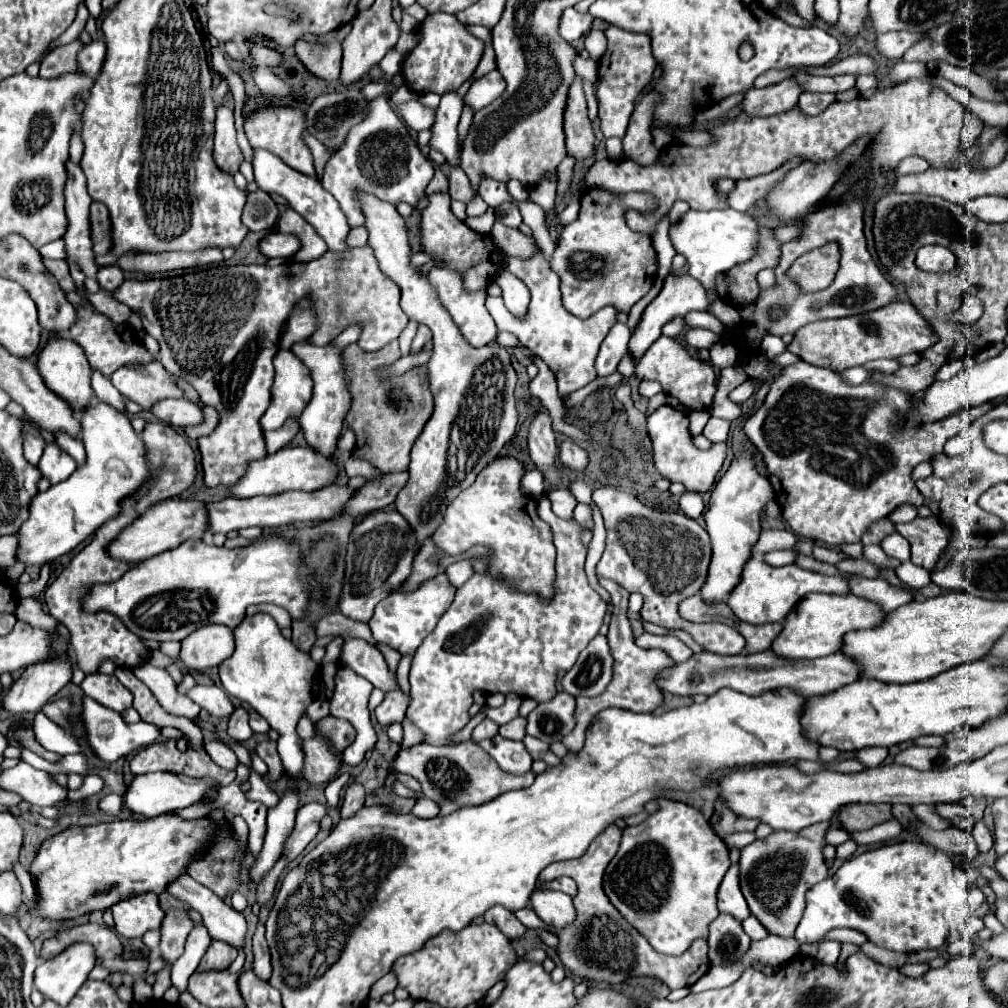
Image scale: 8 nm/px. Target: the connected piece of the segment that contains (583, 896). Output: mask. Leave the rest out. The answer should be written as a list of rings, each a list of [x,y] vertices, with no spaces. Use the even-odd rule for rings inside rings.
[[[611,824],[603,834],[599,834],[587,852],[575,860],[565,860],[565,862],[555,862],[547,866],[540,874],[541,884],[556,879],[561,876],[571,876],[577,886],[579,894],[575,896],[573,904],[577,910],[577,918],[571,926],[557,930],[559,944],[553,948],[559,962],[577,978],[585,982],[601,982],[601,984],[621,984],[627,978],[633,976],[653,976],[657,980],[663,980],[669,990],[677,988],[689,988],[695,984],[707,970],[709,970],[709,960],[707,960],[707,940],[697,938],[689,950],[685,950],[683,956],[667,956],[655,952],[649,942],[611,906],[611,900],[607,898],[603,890],[603,874],[605,866],[611,862],[611,858],[617,854],[621,842],[621,828]]]

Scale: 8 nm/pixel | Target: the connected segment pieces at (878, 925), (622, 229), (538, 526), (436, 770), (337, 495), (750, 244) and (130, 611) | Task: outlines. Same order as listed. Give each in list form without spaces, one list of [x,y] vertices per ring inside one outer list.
[[[923,842],[889,844],[877,850],[869,850],[861,856],[849,858],[835,872],[835,876],[825,878],[807,892],[807,908],[795,930],[795,940],[799,944],[811,944],[823,940],[823,936],[833,928],[855,928],[885,950],[893,952],[935,950],[945,944],[947,934],[950,932],[950,917],[946,917],[946,912],[964,911],[968,916],[978,915],[978,910],[984,902],[985,896],[981,889],[967,882],[966,869],[957,866],[945,852]]]
[[[587,188],[581,196],[581,210],[577,220],[567,224],[559,236],[551,270],[561,278],[563,306],[579,316],[587,318],[603,306],[615,306],[619,312],[629,312],[651,288],[657,272],[657,254],[653,250],[651,238],[643,232],[633,232],[625,222],[625,212],[631,208],[631,194],[611,194],[603,188]]]
[[[501,456],[495,458],[491,464],[487,464],[473,486],[463,490],[447,508],[445,518],[441,526],[435,530],[431,540],[449,556],[463,554],[471,546],[485,546],[491,550],[489,564],[487,564],[487,574],[495,576],[497,580],[509,584],[517,592],[525,594],[537,594],[543,600],[551,600],[555,594],[553,582],[555,582],[555,546],[553,546],[553,534],[547,522],[543,522],[537,514],[537,500],[521,492],[521,478],[525,476],[527,468],[519,460],[511,456]]]
[[[461,742],[457,746],[417,744],[409,750],[401,750],[393,762],[393,768],[417,778],[423,788],[423,796],[437,802],[441,808],[439,814],[443,816],[463,806],[479,806],[491,802],[499,794],[531,786],[535,780],[535,772],[531,770],[527,774],[507,774],[499,770],[497,762],[487,752],[483,752],[475,742]]]
[[[327,486],[315,492],[283,492],[277,496],[253,496],[253,498],[225,498],[221,502],[207,504],[207,532],[209,534],[227,534],[231,530],[241,530],[249,526],[261,528],[279,528],[289,526],[293,522],[321,522],[333,518],[343,510],[345,502],[353,496],[351,488],[343,486]]]
[[[731,208],[709,210],[709,212],[687,210],[675,224],[669,226],[669,238],[673,242],[675,252],[685,256],[689,274],[707,288],[707,292],[711,294],[711,300],[717,300],[717,294],[713,288],[715,276],[739,262],[749,260],[755,254],[757,222],[749,214],[743,214]]]
[[[189,538],[175,550],[151,556],[135,566],[131,566],[119,580],[109,584],[93,584],[81,600],[85,612],[109,612],[117,616],[133,634],[141,638],[151,638],[157,642],[177,640],[181,642],[193,630],[205,624],[225,624],[229,628],[239,626],[245,616],[245,608],[251,604],[277,604],[283,606],[295,620],[299,620],[307,610],[307,574],[309,570],[299,566],[299,548],[281,538],[267,538],[243,548],[225,548],[215,544],[205,544],[199,538]]]

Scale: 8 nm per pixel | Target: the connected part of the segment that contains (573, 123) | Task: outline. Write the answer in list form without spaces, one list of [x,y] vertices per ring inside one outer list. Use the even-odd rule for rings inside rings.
[[[575,78],[575,82],[571,84],[571,90],[567,92],[563,130],[565,130],[565,144],[569,154],[573,154],[577,160],[591,156],[595,138],[593,138],[591,122],[587,118],[587,98],[579,78]]]

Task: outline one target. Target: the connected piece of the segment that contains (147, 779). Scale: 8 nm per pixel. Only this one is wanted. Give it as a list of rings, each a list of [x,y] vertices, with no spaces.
[[[149,772],[149,774],[139,774],[133,778],[133,782],[127,786],[123,794],[123,804],[127,810],[143,814],[143,816],[159,816],[163,812],[175,810],[175,808],[185,808],[195,802],[199,802],[205,792],[215,786],[211,780],[197,780],[197,778],[187,778],[181,774],[173,772]]]

